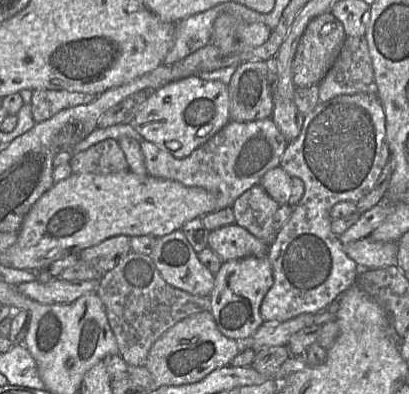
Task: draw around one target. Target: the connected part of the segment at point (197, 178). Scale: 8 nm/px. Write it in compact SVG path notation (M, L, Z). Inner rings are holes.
M270 117L249 122L229 121L185 158L174 157L145 139L139 144L148 175L174 180L189 187L201 187L216 198L216 210L219 210L231 207L240 195L259 184L268 170L279 166L288 142Z

